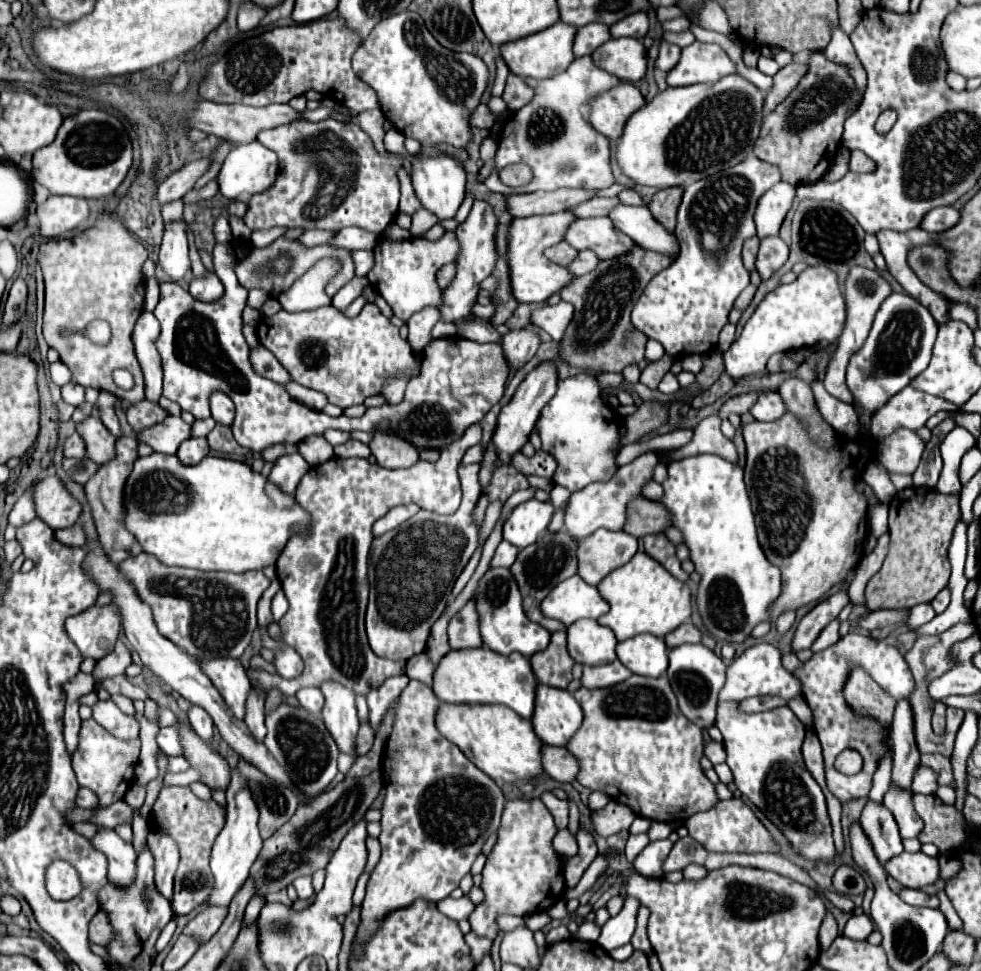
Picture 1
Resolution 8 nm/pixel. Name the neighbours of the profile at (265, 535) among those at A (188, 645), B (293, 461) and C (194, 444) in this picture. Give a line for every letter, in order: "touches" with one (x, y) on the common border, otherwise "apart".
A: touches (198, 569)
B: touches (279, 487)
C: touches (191, 465)

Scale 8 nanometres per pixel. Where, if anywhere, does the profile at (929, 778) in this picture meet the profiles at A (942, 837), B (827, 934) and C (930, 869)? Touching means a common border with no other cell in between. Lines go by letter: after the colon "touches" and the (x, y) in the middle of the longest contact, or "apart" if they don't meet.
A: touches (924, 794)
B: apart
C: apart

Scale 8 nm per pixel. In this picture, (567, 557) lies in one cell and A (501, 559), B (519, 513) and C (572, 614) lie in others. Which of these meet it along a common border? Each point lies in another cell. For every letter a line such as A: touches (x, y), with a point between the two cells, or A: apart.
A: touches (515, 559)
B: touches (534, 542)
C: touches (544, 597)

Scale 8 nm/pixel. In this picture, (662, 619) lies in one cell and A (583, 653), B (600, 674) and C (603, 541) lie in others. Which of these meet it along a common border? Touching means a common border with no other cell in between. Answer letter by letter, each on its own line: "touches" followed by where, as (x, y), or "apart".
A: touches (609, 628)
B: apart
C: touches (617, 567)

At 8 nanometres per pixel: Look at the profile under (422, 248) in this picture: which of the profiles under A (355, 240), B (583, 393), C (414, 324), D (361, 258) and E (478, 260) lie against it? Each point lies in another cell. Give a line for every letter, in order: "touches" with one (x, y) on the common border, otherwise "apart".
A: touches (376, 242)
B: apart
C: touches (421, 310)
D: touches (373, 263)
E: touches (459, 245)

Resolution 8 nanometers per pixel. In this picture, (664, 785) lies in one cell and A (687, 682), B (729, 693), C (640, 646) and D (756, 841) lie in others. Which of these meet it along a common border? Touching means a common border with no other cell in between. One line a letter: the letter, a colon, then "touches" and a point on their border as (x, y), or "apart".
A: touches (679, 707)
B: apart
C: touches (648, 676)
D: touches (700, 811)

